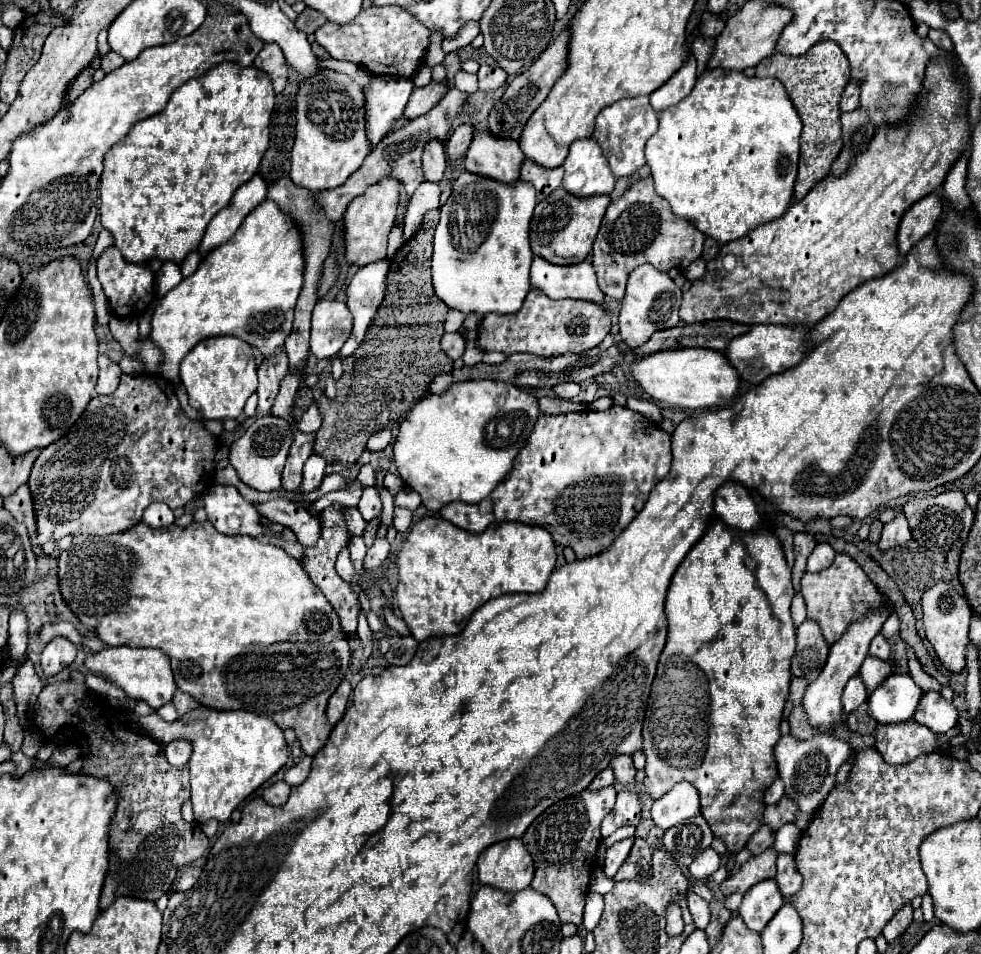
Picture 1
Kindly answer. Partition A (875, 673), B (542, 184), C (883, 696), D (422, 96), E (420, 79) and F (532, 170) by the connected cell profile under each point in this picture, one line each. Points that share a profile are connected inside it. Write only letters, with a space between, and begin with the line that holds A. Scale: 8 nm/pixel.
A
B F
C
D
E

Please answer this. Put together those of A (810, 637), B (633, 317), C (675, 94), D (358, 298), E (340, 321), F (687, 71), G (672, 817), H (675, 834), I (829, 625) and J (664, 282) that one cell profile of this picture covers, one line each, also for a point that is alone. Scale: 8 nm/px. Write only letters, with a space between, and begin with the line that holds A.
A
B J
C F
D
E
G
H
I

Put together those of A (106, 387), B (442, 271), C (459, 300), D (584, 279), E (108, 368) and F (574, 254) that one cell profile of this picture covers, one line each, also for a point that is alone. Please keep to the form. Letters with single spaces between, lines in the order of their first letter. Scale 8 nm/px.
A E
B C
D
F

